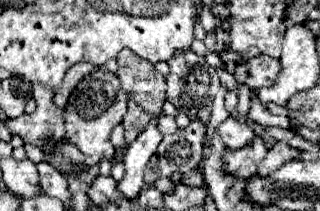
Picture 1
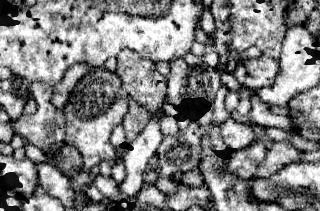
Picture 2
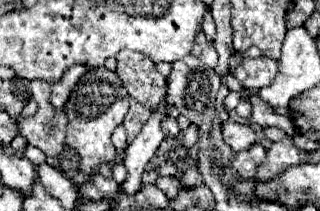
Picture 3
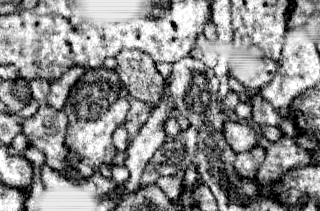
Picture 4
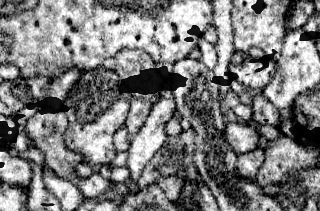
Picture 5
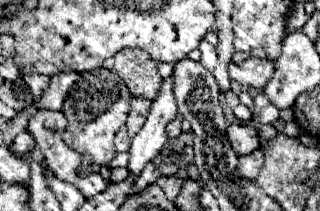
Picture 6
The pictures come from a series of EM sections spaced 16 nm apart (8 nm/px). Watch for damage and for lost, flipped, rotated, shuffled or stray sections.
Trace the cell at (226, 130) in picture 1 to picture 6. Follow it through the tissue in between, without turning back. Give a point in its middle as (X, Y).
(244, 141)

